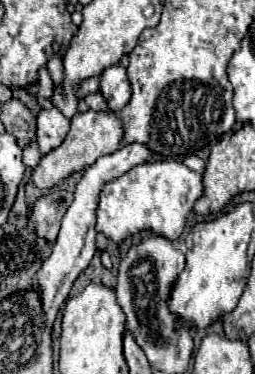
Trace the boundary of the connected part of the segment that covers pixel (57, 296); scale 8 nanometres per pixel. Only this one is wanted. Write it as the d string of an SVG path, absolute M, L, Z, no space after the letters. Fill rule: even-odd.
M138 142L134 144L126 144L122 148L118 148L112 154L100 156L92 166L86 168L82 180L76 186L74 192L74 202L70 204L68 212L62 218L62 226L58 232L58 238L54 242L52 254L42 262L40 270L36 272L36 282L42 288L42 304L44 304L44 314L46 314L46 324L52 326L54 318L58 314L60 304L68 298L72 282L78 278L80 272L86 270L86 266L90 264L94 252L96 252L96 206L98 206L98 194L102 190L102 186L108 180L114 180L118 176L122 176L124 172L128 172L132 166L148 162L154 154L150 154L150 150L146 150L146 146L138 146Z

